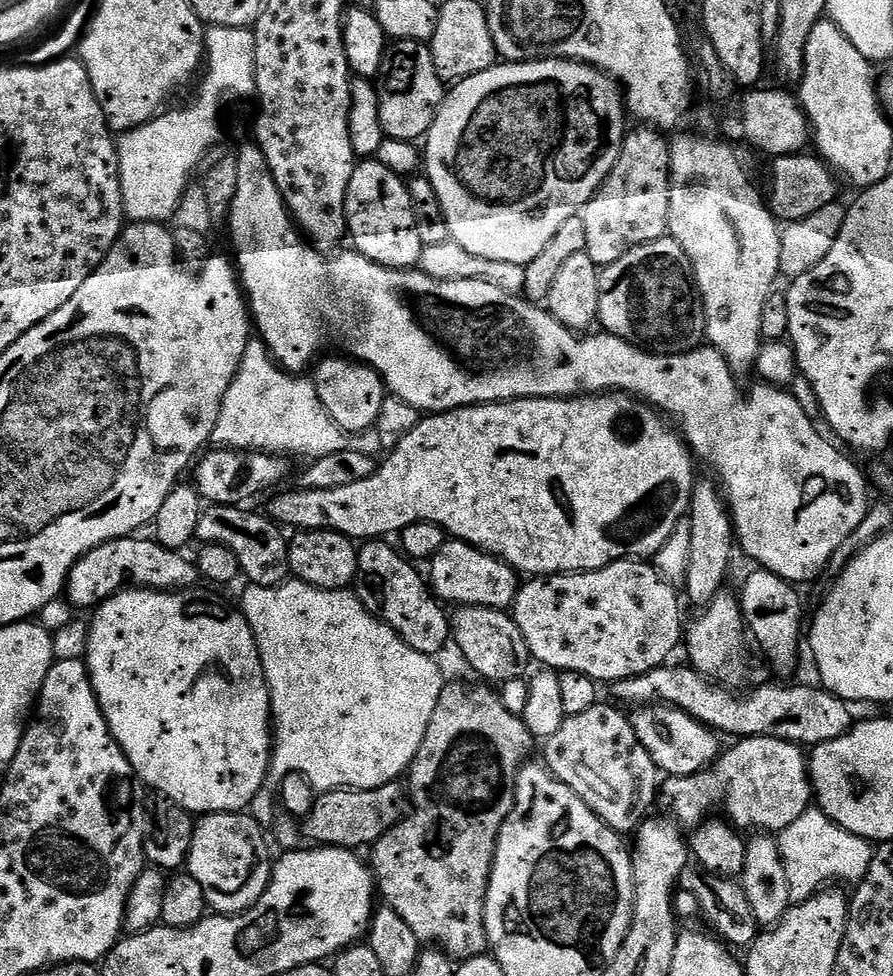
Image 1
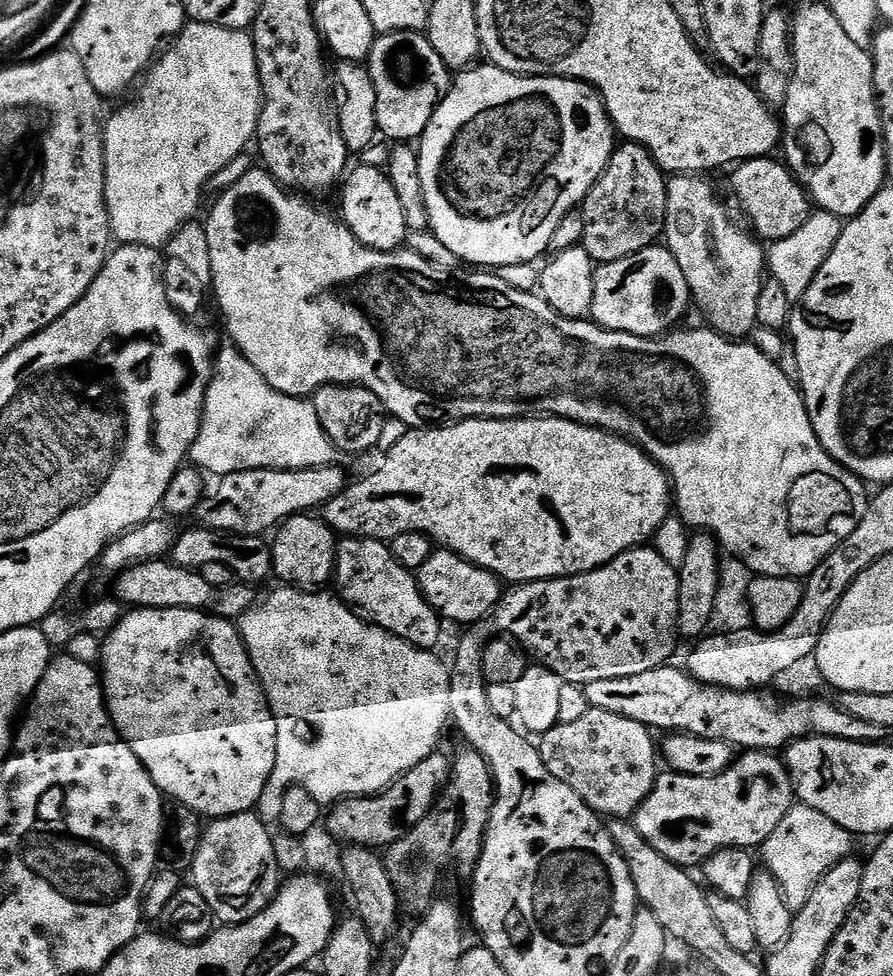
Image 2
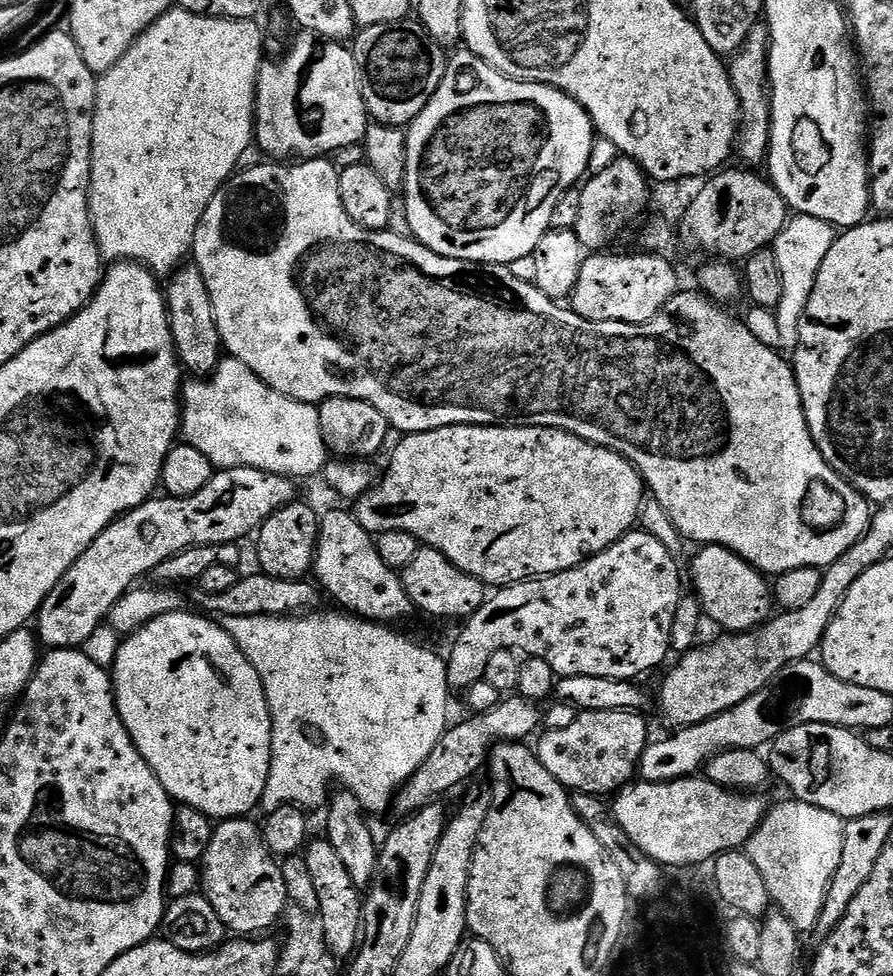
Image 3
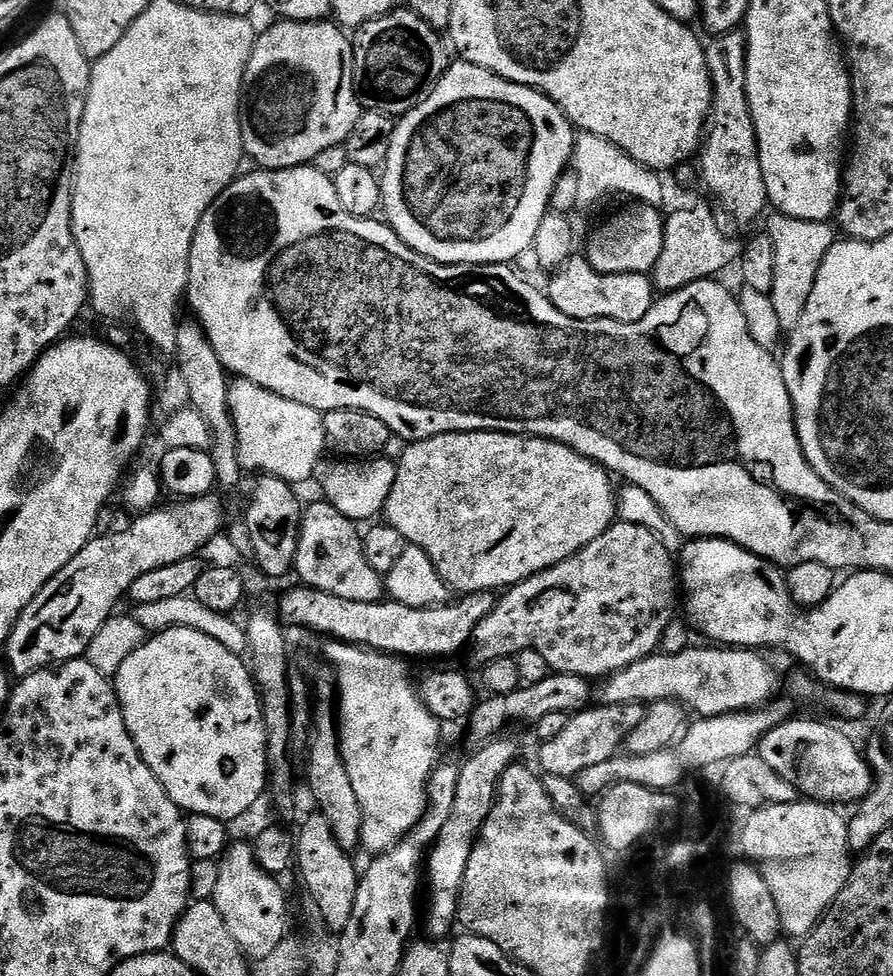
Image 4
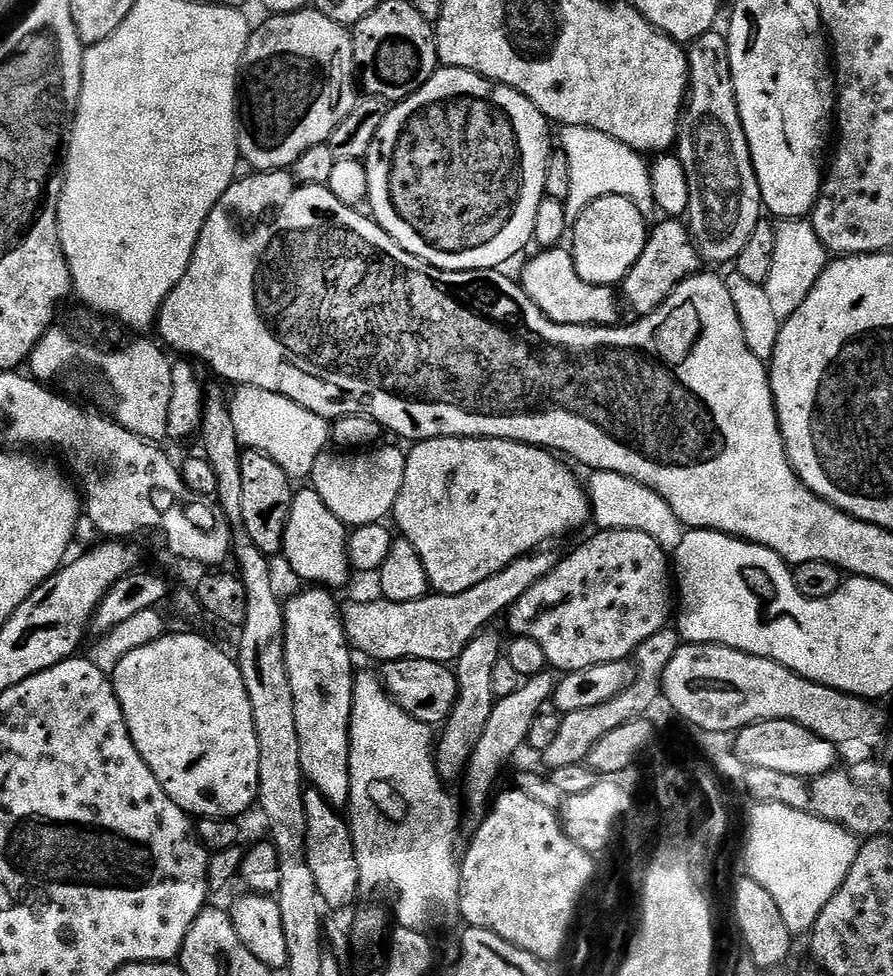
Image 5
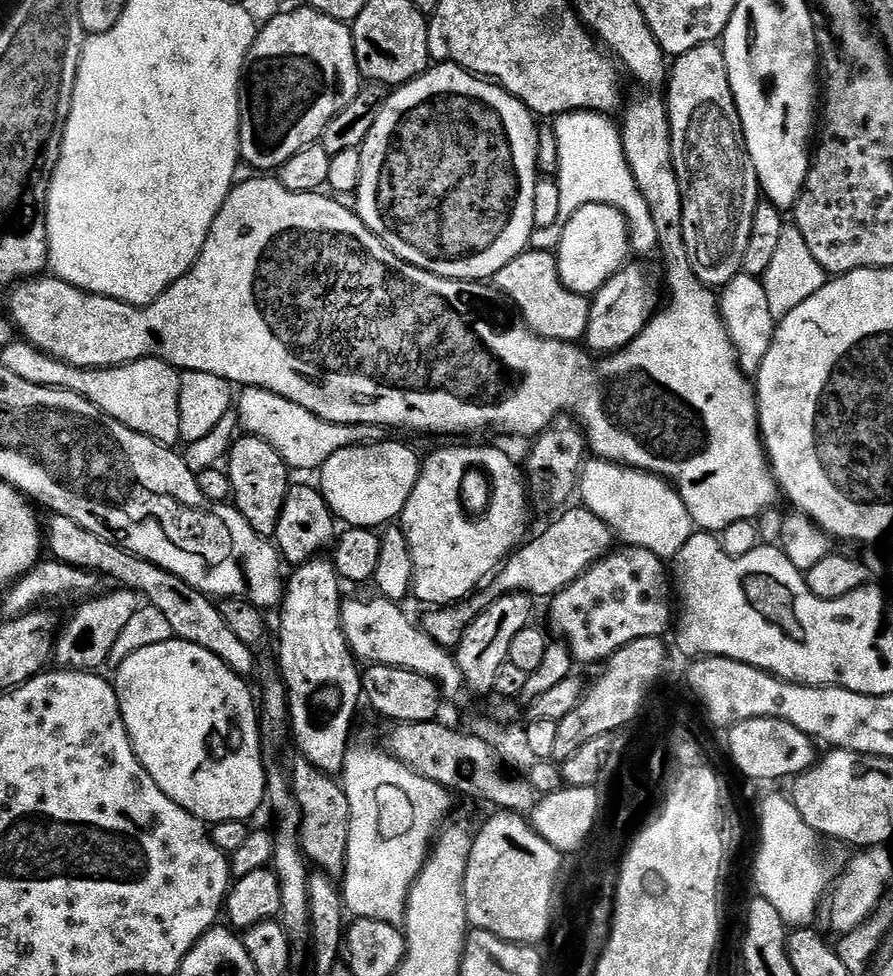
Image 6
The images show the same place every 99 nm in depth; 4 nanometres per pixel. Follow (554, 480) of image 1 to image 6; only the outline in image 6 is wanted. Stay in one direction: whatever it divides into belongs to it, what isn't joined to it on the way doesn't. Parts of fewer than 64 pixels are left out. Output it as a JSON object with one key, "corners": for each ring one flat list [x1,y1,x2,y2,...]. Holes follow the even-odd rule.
{"corners":[[460,444,457,448,440,448,437,452,432,452,427,457,426,455,423,457,422,463,420,465,420,473,418,474,416,481,414,482,414,488,410,490,410,496,408,501,404,506,404,511,400,513,398,517,399,527,404,530,404,537,406,538,406,542,408,543,408,549,410,550,410,558,412,559,412,590,411,595,413,597,417,596,418,599,421,600,422,603,428,604,427,606,451,606,453,604,459,604,461,600,465,599,469,594,477,591,499,569,500,565,504,563,505,560,508,559,510,553,513,551,513,548,523,539,524,534,522,532,526,528,526,496,522,492,524,491,524,484,522,481,522,472,516,469,516,464,511,460,510,457,507,456,506,453,503,452,500,448,467,448,466,445]]}

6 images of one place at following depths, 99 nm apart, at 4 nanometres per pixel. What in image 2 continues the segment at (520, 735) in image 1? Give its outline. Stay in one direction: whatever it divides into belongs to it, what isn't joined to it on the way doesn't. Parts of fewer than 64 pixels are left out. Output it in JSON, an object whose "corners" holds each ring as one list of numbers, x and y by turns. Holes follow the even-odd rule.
{"corners":[[464,750,460,757,452,760,452,775,440,789,440,795,426,818,422,818,418,826,410,829,401,840,394,842,383,853,384,865,405,909,417,908,417,913,423,914,437,895,440,872,447,868,457,868,465,874,475,869,480,861,493,799,491,768,475,750]]}

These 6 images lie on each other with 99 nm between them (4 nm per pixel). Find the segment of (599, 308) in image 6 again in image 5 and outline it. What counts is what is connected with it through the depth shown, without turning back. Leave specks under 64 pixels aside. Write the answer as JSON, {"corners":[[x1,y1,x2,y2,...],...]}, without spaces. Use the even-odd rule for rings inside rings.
{"corners":[[664,218,661,221,657,228,655,225,649,231,646,250,642,250,642,256,638,258,638,262,634,262,627,278,622,281,623,303,627,307,629,304,636,311,637,317,652,313,687,276,695,276,702,268,702,257,696,251,692,233,687,227,676,218]]}

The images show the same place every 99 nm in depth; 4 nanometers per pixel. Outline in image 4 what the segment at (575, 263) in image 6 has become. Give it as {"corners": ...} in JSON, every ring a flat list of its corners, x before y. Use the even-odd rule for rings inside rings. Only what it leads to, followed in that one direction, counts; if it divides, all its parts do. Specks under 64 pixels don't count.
{"corners":[[639,202,628,207,632,208,624,208,617,216,610,217,605,224,598,225,588,240,587,262,591,268,604,276,627,272,651,273,658,254,662,252,665,217,660,216,661,209]]}

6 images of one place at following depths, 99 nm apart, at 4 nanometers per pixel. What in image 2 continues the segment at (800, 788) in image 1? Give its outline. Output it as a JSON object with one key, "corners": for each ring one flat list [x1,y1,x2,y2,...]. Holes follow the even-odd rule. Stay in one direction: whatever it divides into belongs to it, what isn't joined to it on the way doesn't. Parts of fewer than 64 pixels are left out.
{"corners":[[748,750,737,755,732,765,722,770,722,774,683,776,681,772,671,770,665,773,665,776,664,773,657,775,656,787,638,813,639,830,646,842,658,850,658,854,681,866,703,865,709,856,723,848,759,849,797,803,796,788,792,784,788,767,779,755,768,750]]}

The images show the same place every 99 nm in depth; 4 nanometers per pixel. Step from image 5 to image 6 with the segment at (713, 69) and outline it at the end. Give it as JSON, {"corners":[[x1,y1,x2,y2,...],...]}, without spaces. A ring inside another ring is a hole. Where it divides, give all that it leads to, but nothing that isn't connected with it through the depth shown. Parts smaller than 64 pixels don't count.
{"corners":[[719,43,694,46,686,54,675,57,666,80,668,125,672,135,672,165,682,194,682,234,686,254,694,274,713,290,723,289,735,276,741,275,742,254,750,238,750,222,762,193,756,183,756,171,744,145,744,131,730,90,730,74,726,70,724,49]]}

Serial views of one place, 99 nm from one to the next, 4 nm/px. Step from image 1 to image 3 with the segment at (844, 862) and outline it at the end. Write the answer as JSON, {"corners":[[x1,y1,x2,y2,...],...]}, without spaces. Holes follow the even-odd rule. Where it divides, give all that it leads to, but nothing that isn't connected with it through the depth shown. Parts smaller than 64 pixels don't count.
{"corners":[[788,798,785,804,773,807,769,811,760,823,760,828,748,840,747,854,754,862,758,874,762,874,762,882,766,882,769,901,795,926,797,933,811,933,820,920,824,899,834,878,834,870,838,870,838,862,842,862,844,826,845,821,830,814,830,810,822,810,818,806,810,806,801,800]]}

